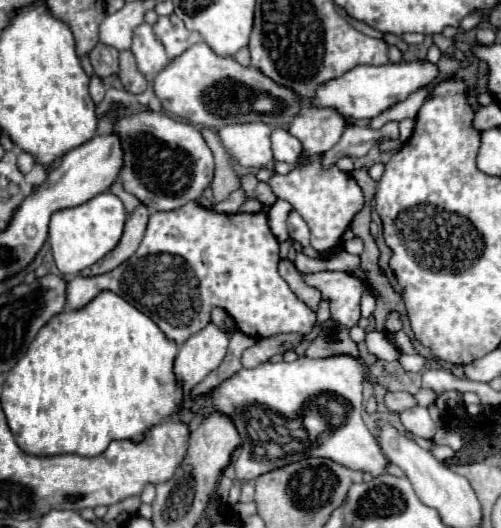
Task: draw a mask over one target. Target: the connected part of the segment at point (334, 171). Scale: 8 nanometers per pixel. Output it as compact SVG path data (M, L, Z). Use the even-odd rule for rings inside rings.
M308 105L304 109L306 111L290 125L290 133L298 137L302 143L300 161L296 169L292 169L286 175L274 173L268 185L278 199L288 201L292 209L296 209L304 217L304 221L310 227L312 247L318 249L320 253L328 253L330 249L336 249L342 243L342 235L350 227L358 209L362 209L364 205L364 195L358 183L348 173L340 171L336 165L332 167L322 165L322 155L338 143L346 127L346 119L332 109L310 109Z

